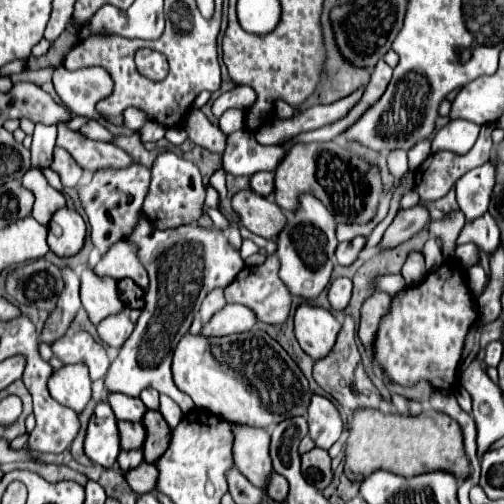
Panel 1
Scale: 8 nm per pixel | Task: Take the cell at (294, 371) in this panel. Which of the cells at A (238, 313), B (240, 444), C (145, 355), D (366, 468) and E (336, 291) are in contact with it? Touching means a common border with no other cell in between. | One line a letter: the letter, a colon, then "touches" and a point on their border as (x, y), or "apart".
A: touches (227, 334)
B: touches (254, 426)
C: touches (172, 374)
D: apart
E: apart

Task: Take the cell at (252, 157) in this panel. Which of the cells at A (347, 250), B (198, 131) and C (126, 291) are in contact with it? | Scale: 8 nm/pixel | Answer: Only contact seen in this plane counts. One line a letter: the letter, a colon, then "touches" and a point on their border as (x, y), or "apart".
A: apart
B: touches (225, 145)
C: apart

